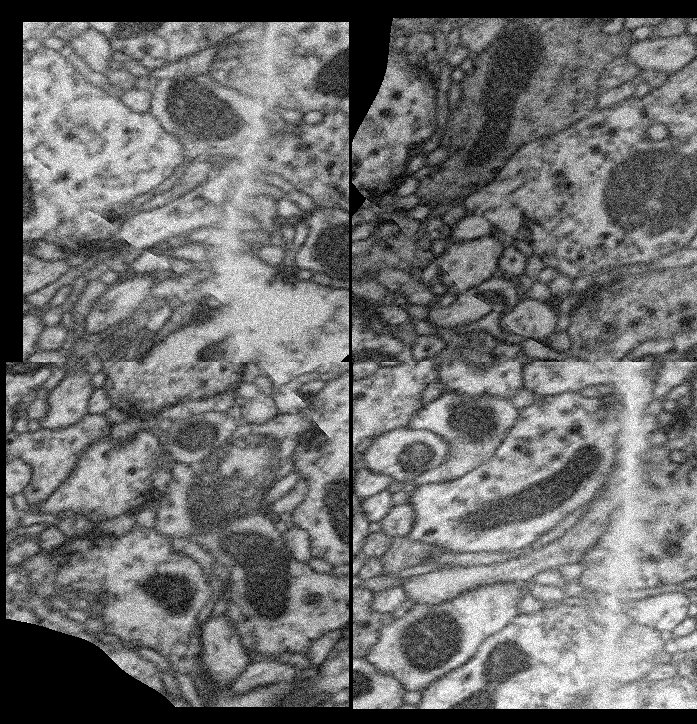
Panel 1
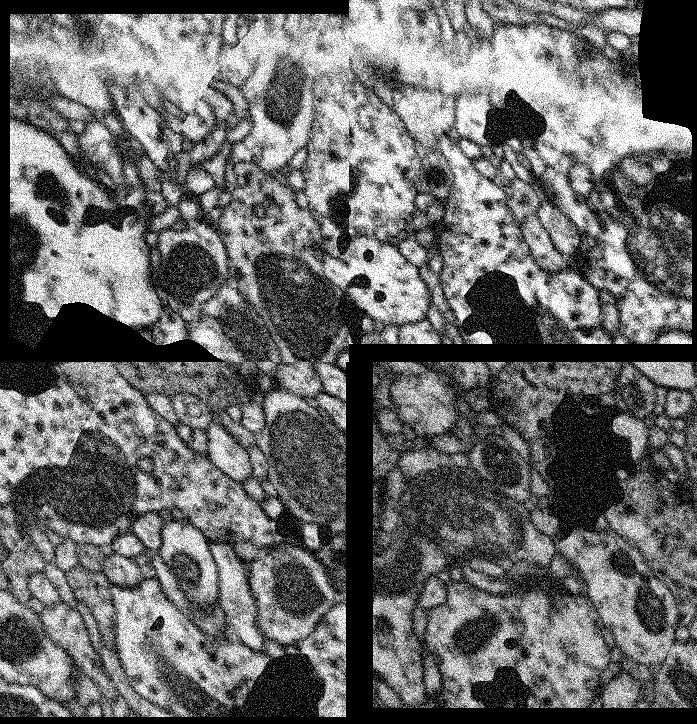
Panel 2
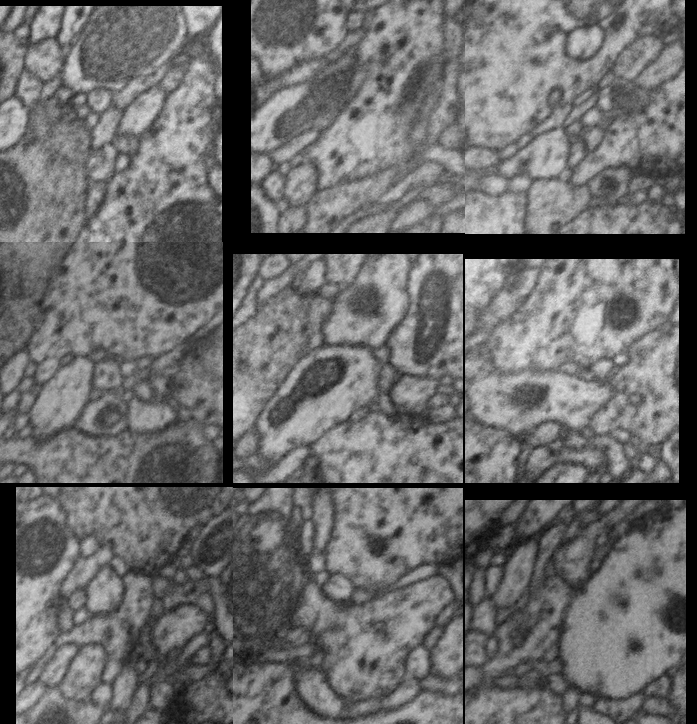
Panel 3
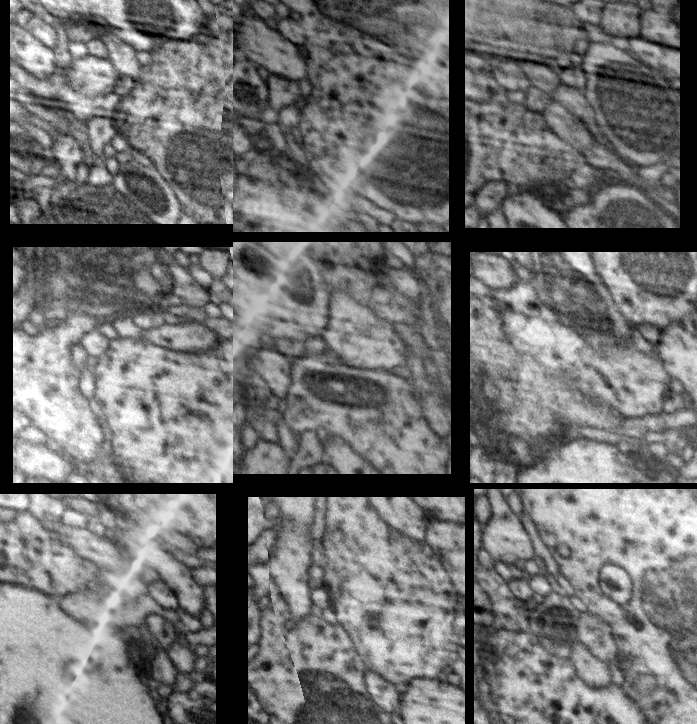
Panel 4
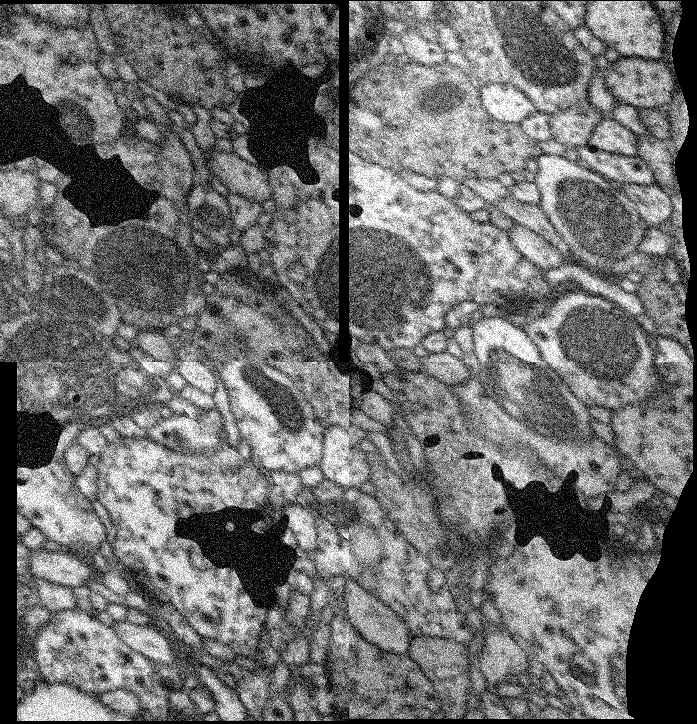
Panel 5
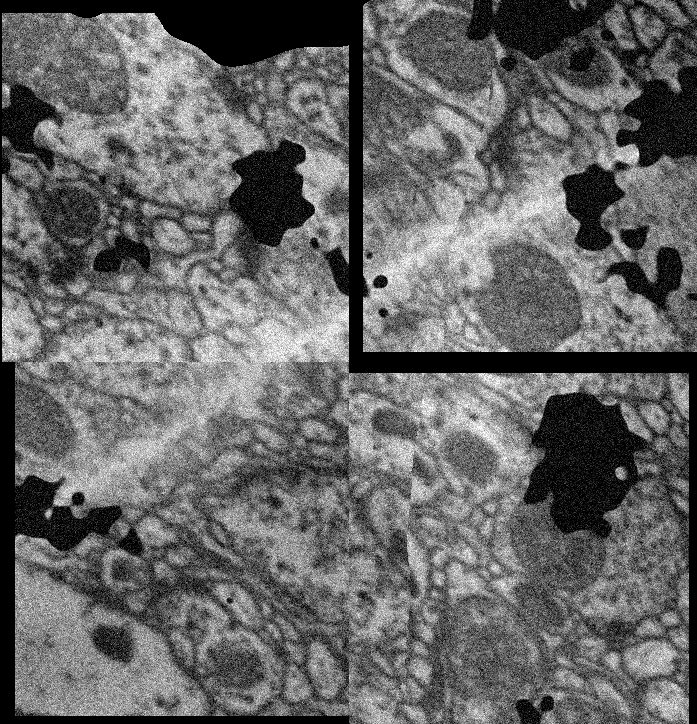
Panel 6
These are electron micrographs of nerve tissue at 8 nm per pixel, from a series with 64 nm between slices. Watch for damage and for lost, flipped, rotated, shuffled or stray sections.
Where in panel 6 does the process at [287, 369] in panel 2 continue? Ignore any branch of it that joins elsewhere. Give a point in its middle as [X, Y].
[672, 63]

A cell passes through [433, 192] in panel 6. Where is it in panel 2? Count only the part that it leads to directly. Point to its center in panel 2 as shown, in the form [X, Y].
[124, 572]

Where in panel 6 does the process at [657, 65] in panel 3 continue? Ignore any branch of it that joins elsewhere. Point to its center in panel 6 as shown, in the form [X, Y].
[27, 173]

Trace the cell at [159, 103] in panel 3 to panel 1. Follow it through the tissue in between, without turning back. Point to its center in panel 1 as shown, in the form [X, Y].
[668, 55]

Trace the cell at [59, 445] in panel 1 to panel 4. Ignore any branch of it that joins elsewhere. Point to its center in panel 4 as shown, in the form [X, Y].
[57, 86]

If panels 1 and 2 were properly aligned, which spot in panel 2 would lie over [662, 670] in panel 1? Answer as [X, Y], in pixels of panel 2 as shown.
[419, 140]

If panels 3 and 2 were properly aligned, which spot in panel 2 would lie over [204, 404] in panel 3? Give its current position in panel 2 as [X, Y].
[632, 497]

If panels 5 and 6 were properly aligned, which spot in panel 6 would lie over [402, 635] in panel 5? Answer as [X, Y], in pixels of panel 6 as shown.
[206, 341]

